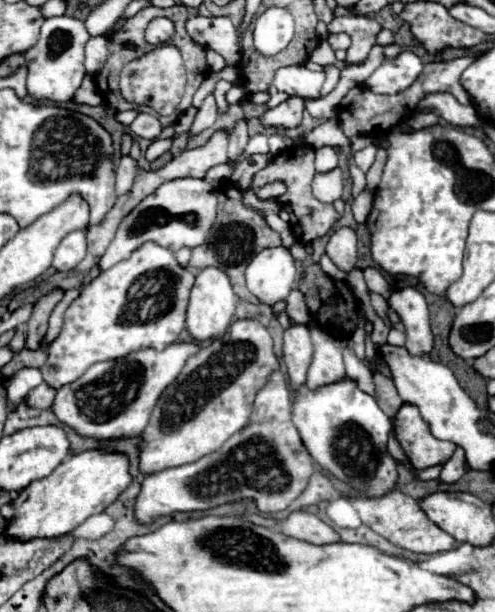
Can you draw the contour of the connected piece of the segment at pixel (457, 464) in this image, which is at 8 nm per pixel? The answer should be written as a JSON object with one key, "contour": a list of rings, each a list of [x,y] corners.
{"contour":[[[457,450],[457,452],[443,464],[441,474],[439,474],[439,480],[441,480],[441,482],[447,482],[447,484],[457,482],[457,480],[463,476],[465,470],[467,470],[465,452],[463,452],[463,450]]]}

